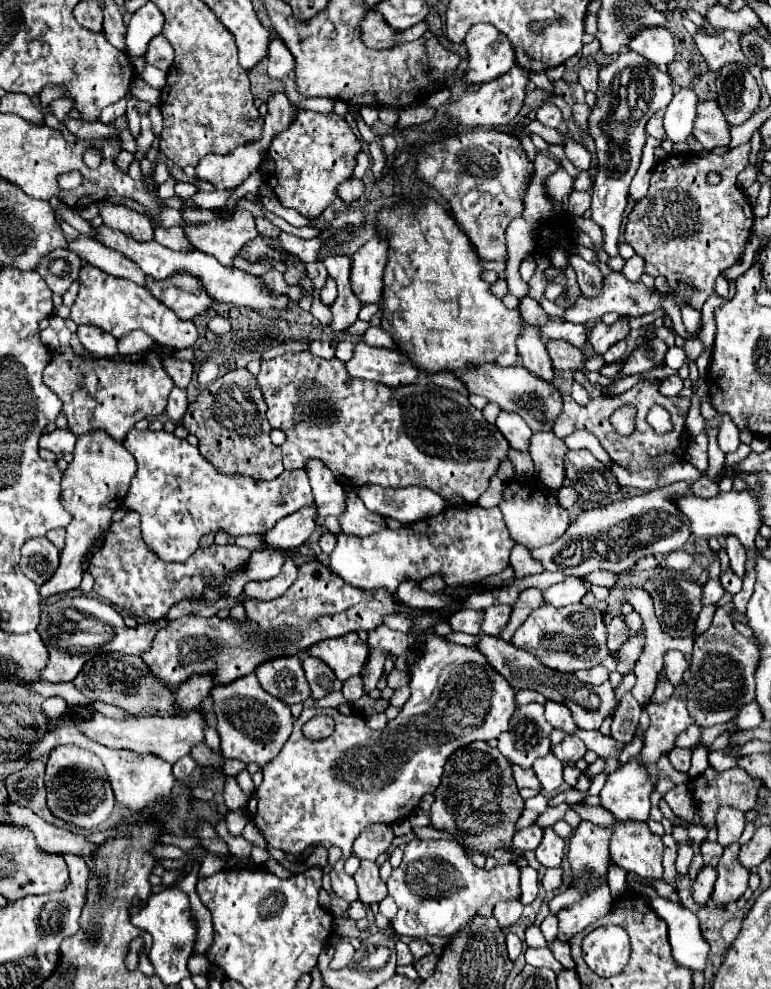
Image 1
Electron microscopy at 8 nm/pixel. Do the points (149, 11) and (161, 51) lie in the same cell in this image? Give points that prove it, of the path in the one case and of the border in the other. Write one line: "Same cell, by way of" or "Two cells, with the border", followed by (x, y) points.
Two cells, with the border (145, 58), (148, 43), (150, 43), (150, 41), (154, 37), (156, 37), (156, 35), (161, 34)

